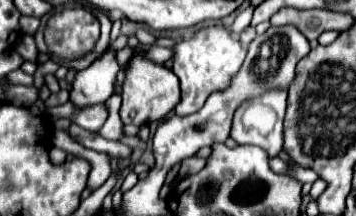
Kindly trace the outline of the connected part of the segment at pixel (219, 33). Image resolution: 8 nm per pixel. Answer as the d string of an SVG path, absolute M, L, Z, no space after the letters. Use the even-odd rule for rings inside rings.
M219 25L203 27L193 37L181 39L173 51L175 51L173 73L181 81L181 101L175 107L177 115L191 115L199 111L211 93L223 91L229 85L229 79L233 79L233 75L241 69L247 55L241 43L233 39L229 29Z

